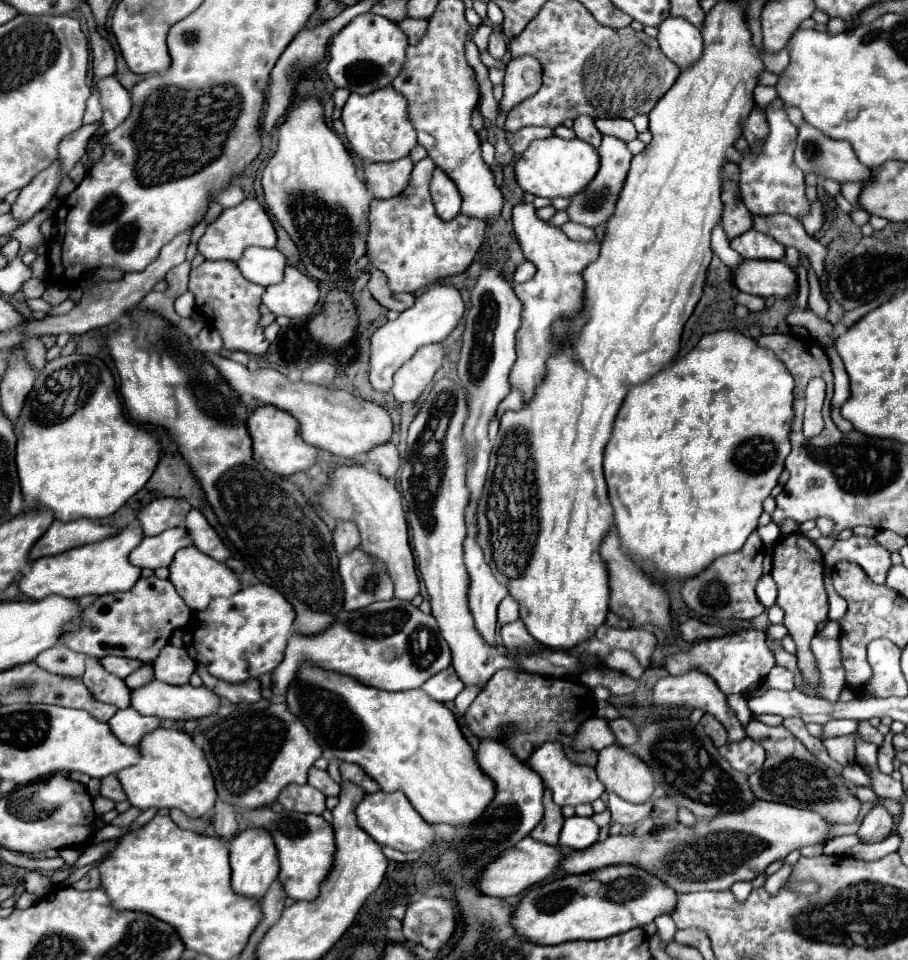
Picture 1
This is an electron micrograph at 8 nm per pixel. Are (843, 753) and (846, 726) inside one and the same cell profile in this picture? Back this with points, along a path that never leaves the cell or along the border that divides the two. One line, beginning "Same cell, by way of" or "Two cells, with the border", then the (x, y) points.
Two cells, with the border (822, 740), (834, 736), (845, 736), (854, 734)

